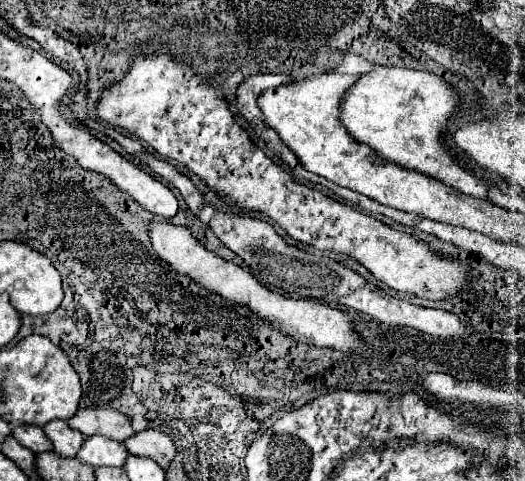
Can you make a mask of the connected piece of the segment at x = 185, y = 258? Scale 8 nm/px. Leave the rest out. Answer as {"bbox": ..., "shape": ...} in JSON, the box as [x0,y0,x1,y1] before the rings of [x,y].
{"bbox":[149,222,363,352],"shape":[[[151,222],[149,224],[149,236],[153,242],[155,252],[169,262],[177,272],[191,276],[193,280],[197,280],[197,284],[205,286],[207,290],[221,294],[225,300],[231,300],[235,304],[247,306],[249,310],[253,310],[255,314],[259,314],[267,324],[271,324],[273,328],[293,336],[299,342],[305,344],[315,344],[315,346],[327,346],[327,348],[337,348],[343,352],[361,352],[363,342],[357,340],[357,334],[353,332],[351,320],[347,314],[343,314],[337,308],[329,308],[327,304],[315,302],[315,300],[293,300],[293,298],[285,298],[277,292],[267,290],[265,286],[261,286],[257,282],[255,276],[251,276],[247,270],[243,270],[241,266],[221,260],[219,256],[215,256],[213,252],[205,250],[187,228],[181,226],[173,226],[167,222]]]}

